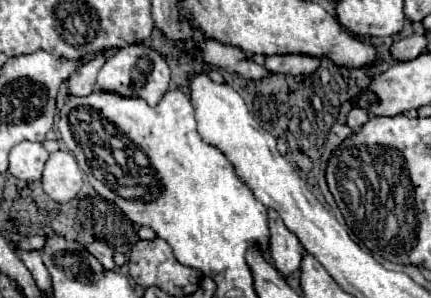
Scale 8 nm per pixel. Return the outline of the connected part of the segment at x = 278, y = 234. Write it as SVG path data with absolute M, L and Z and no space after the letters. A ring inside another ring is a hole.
M269 210L269 232L269 258L273 266L279 270L279 274L287 278L295 270L299 270L303 246L299 238L285 228L281 216L275 210Z

